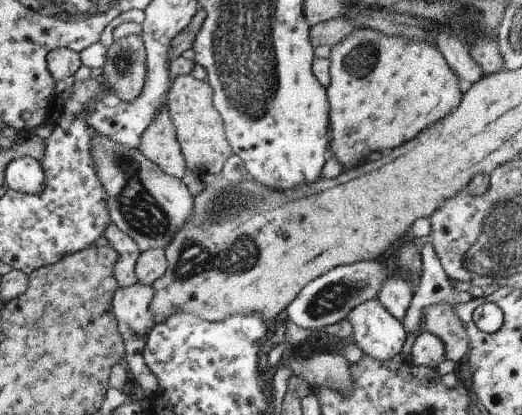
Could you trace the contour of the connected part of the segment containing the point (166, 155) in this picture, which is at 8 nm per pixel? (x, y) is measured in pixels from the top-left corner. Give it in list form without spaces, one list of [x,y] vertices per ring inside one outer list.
[[[167,105],[161,107],[157,117],[141,135],[139,143],[141,153],[158,165],[165,173],[181,179],[187,173],[187,164],[181,146],[177,141],[176,131],[171,121]]]

